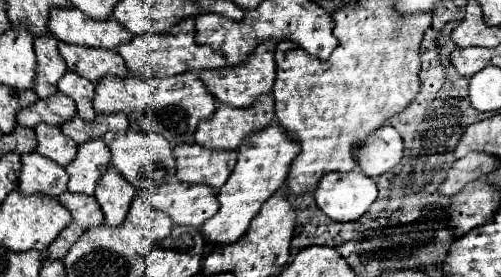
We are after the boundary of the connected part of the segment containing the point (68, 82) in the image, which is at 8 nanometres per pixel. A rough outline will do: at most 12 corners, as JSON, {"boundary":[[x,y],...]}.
{"boundary":[[67,71],[57,89],[75,101],[85,121],[95,119],[95,85],[81,75]]}

